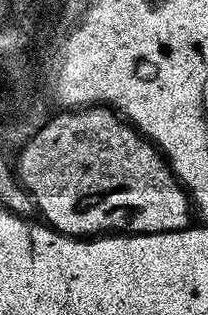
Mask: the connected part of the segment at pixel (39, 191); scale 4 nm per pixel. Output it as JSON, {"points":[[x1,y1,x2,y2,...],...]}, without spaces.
{"points":[[87,105,55,114,17,152,16,178,43,220,62,235,155,235,182,231,192,223,192,203,161,151,123,116,106,105]]}

